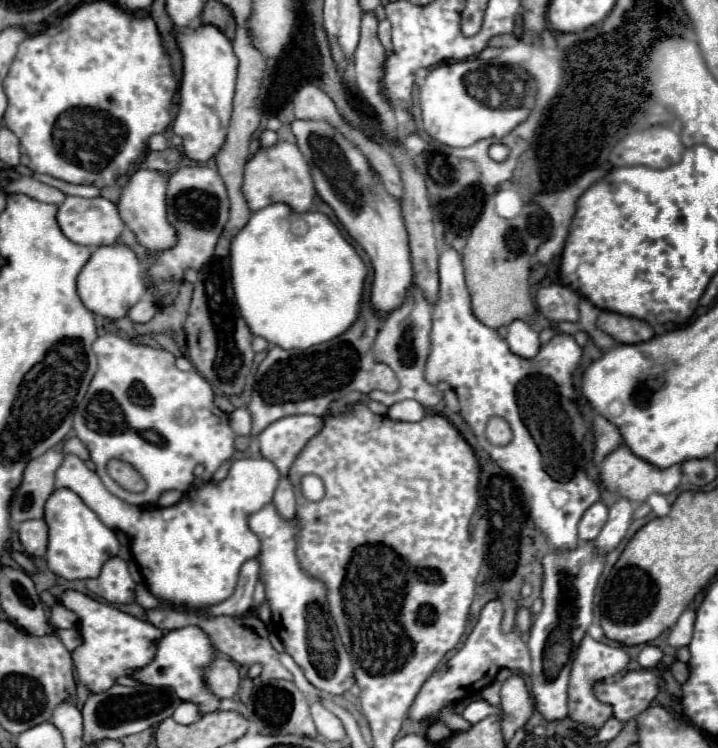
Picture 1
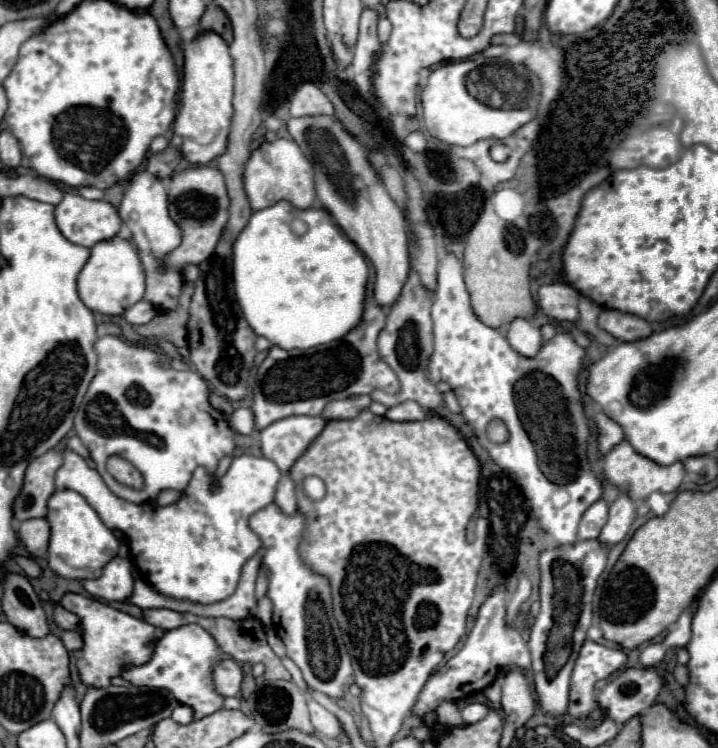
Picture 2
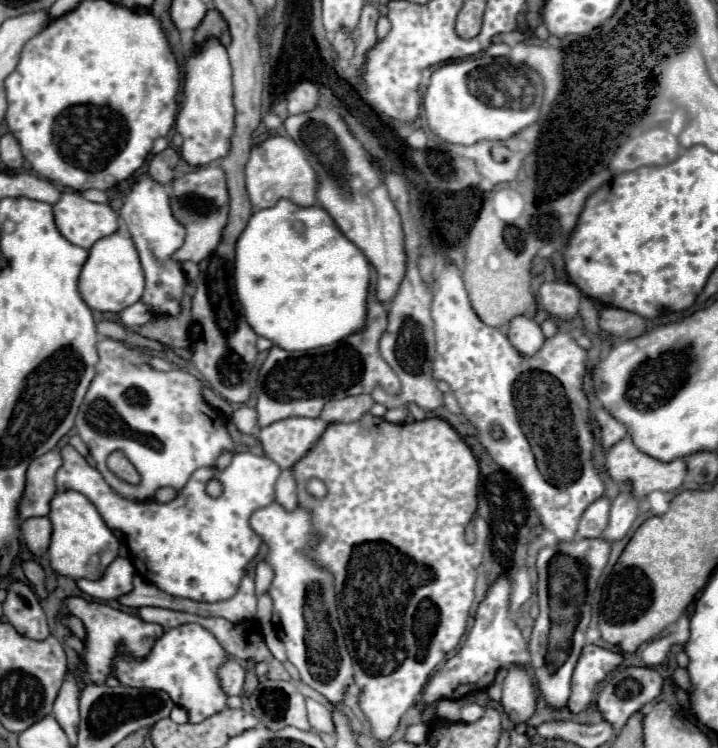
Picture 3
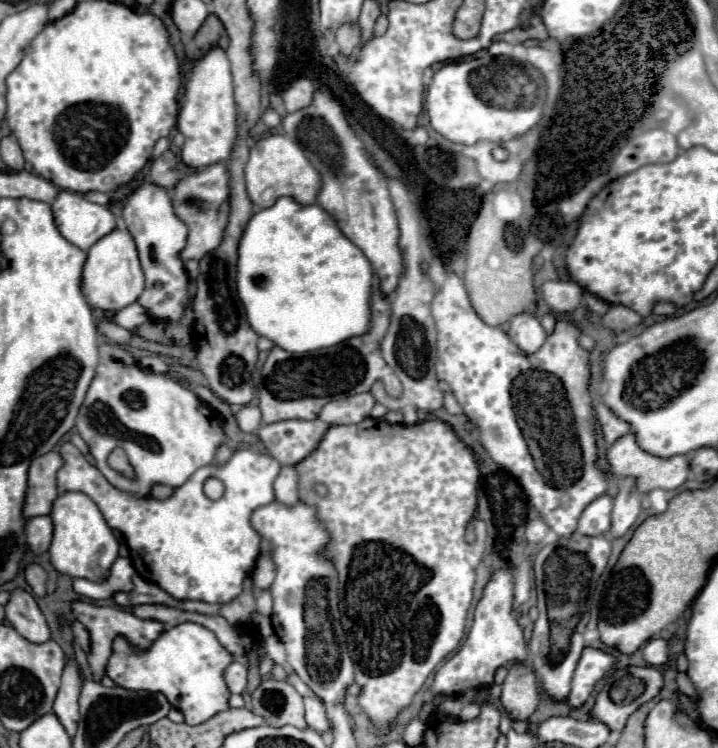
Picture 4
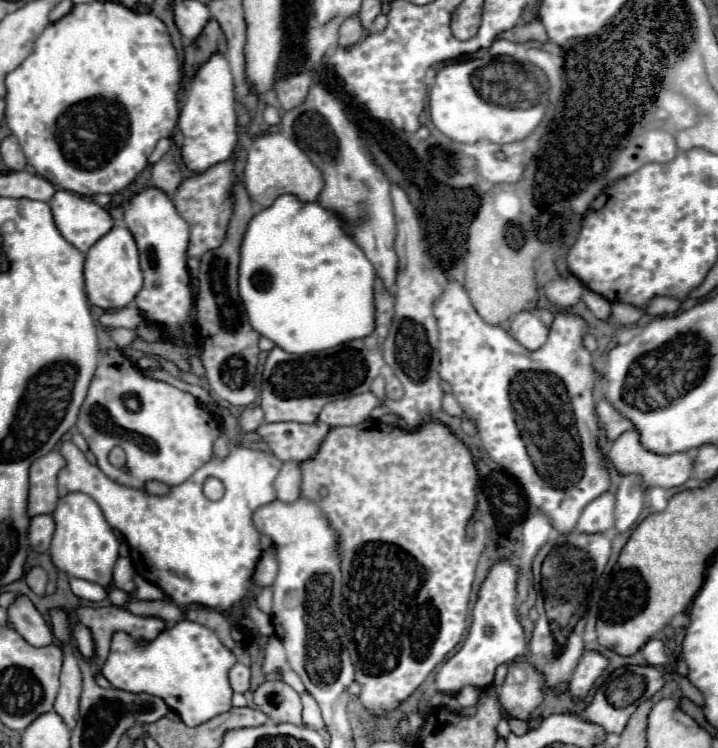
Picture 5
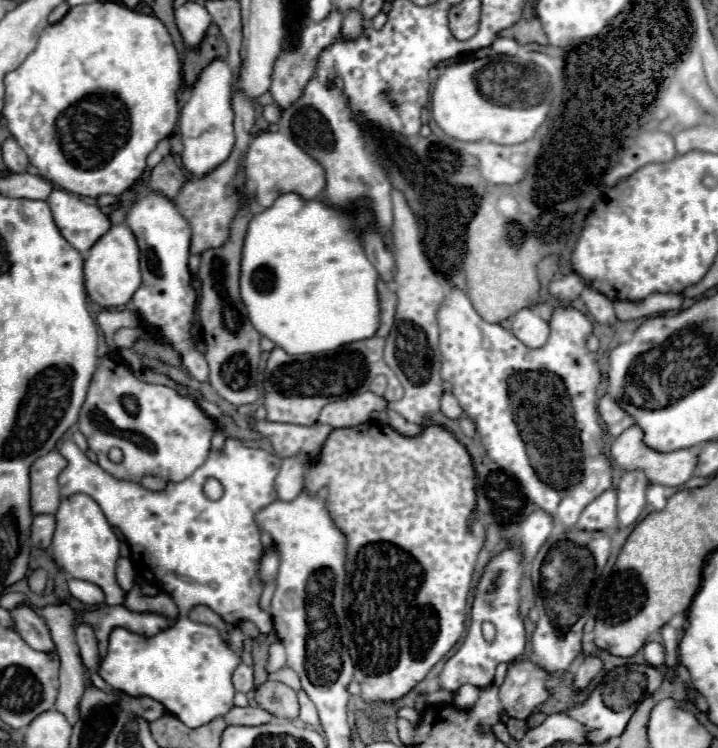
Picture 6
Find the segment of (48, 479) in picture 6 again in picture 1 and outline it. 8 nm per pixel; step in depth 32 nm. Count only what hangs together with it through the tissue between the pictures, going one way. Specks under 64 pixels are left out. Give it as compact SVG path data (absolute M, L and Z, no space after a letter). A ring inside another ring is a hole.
M50 448L48 452L38 458L32 458L26 464L24 478L8 506L10 520L14 524L44 516L44 504L54 490L54 472L62 464L62 460L64 454L60 450Z

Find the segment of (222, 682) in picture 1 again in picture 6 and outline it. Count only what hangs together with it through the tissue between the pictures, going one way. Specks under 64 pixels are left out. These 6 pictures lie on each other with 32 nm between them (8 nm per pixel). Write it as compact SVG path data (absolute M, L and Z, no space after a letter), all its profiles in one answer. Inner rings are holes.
M238 664L236 670L232 672L232 684L236 688L236 692L250 692L254 688L252 684L252 668L246 664Z

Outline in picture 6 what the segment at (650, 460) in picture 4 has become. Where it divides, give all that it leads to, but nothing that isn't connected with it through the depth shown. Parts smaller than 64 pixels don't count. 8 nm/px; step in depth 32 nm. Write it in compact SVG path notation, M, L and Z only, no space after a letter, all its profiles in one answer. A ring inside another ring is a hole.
M632 426L628 430L624 430L610 446L610 456L614 458L614 462L622 468L622 470L642 470L648 478L648 482L652 484L662 484L662 486L682 486L684 482L690 480L690 476L696 470L696 452L694 450L676 450L676 452L656 452L652 448L648 448L642 442L642 430L638 426Z

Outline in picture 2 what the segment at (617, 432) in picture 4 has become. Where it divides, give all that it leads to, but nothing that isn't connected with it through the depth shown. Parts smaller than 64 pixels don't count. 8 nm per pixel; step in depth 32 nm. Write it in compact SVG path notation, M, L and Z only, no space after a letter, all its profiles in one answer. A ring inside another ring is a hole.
M598 412L594 416L594 422L596 422L596 428L598 428L598 450L600 454L608 454L616 444L620 444L624 440L624 432L622 428L610 420L604 412Z

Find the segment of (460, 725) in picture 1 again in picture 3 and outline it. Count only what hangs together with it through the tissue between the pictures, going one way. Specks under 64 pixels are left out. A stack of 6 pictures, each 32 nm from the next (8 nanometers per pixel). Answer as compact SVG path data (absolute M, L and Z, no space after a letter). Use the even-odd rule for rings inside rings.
M442 700L436 706L436 712L440 714L440 720L444 720L444 722L450 722L450 724L458 724L460 722L460 714L456 710L456 700Z

